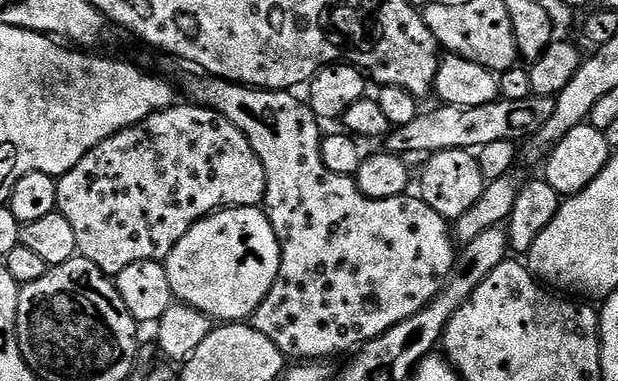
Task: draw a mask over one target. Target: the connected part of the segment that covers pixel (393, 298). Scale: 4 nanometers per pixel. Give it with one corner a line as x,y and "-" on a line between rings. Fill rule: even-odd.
198,76
191,78
184,84
183,90
188,94
190,101
196,106
207,106
210,110
215,110
225,120
229,120
249,140
253,152
261,160
265,168
267,177
267,191
263,197
262,205
273,232
279,241
281,248
281,268
279,269
279,279
273,284
269,296
255,309
253,315
253,325
261,336
269,336
273,344
277,344
279,351
291,360
331,360
334,354
343,354
354,351
363,345
364,342
371,342
379,338
386,330
401,324
401,320
409,320
417,312
421,312
433,299
443,290
447,282
449,272
453,268
457,257
457,242
453,237
452,227
448,219
443,218
429,204
425,204
418,196
400,196
398,198
366,198
359,190
359,183
354,177
337,172
329,172
325,168
323,157
321,156
321,133
319,134
320,119
315,117
310,105
298,98
298,93
289,90
261,90
253,86
243,86
239,82
227,82
224,78
213,78
210,76

